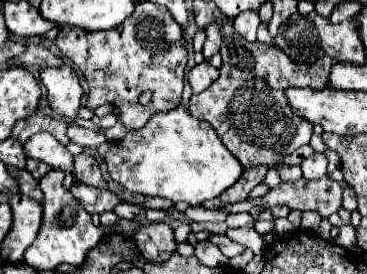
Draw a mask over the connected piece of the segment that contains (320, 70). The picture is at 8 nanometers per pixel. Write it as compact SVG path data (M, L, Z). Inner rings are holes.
M228 20L224 22L226 26L224 42L220 48L220 78L206 92L194 94L190 98L190 114L194 118L210 122L222 144L240 160L244 168L258 164L274 166L296 148L308 144L312 136L312 124L308 120L302 120L302 116L294 116L294 112L290 112L290 104L286 104L286 88L326 88L332 58L322 56L314 64L296 62L280 48L276 48L276 44L250 44L242 40L242 36L232 30L232 24Z

